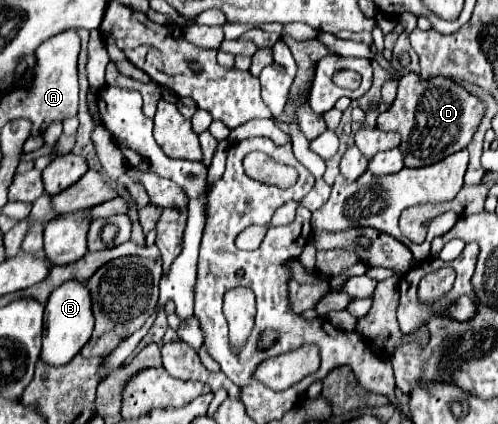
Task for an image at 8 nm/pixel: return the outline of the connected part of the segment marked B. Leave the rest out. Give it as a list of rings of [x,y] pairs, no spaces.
[[[65,281],[61,287],[57,287],[51,293],[45,305],[45,331],[43,331],[41,359],[57,367],[69,363],[89,341],[91,331],[93,331],[93,311],[91,311],[91,293],[87,285],[79,281]]]

